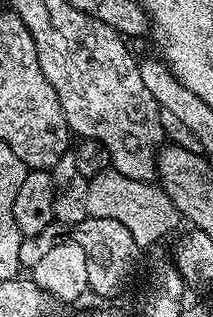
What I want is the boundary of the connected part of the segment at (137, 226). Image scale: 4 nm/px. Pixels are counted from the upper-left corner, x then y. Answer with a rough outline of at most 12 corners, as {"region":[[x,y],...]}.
{"region":[[111,169],[87,185],[87,214],[147,249],[181,223],[161,186]]}

